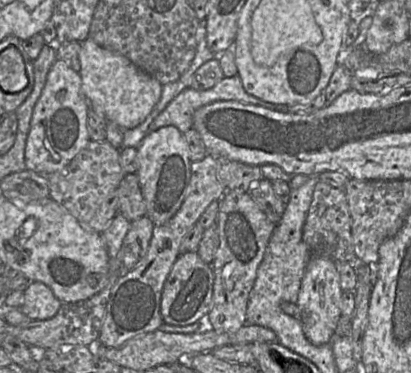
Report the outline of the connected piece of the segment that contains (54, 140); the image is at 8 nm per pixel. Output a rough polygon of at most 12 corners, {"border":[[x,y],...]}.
{"border":[[56,59],[38,99],[26,169],[48,176],[91,140],[82,79]]}

